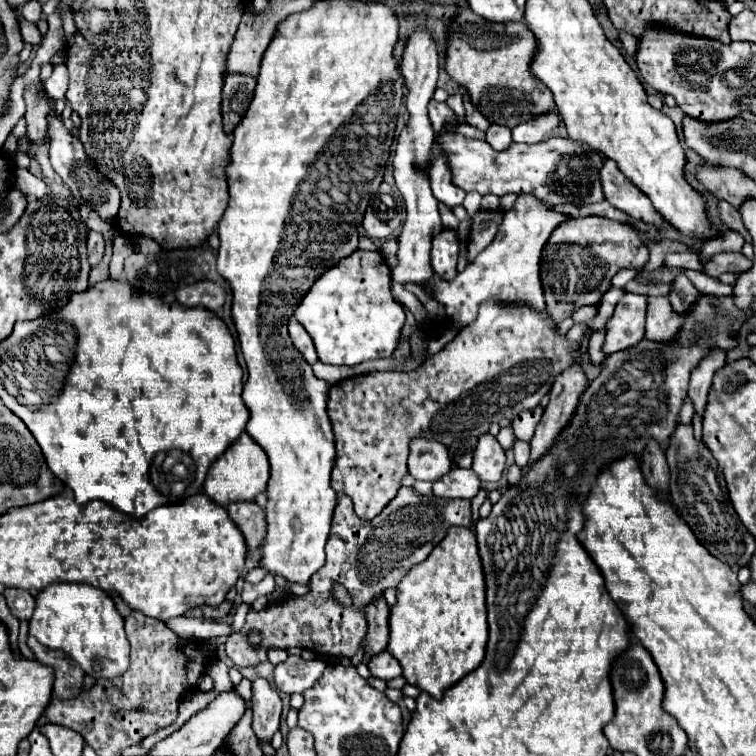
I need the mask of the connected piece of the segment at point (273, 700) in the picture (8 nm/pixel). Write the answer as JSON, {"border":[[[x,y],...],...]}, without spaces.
{"border":[[[262,677],[252,683],[252,729],[258,743],[268,743],[280,727],[282,701],[278,691]]]}

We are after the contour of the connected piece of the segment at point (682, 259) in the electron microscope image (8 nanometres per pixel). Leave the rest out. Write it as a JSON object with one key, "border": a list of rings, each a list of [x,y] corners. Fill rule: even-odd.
{"border":[[[682,252],[666,256],[664,264],[669,267],[679,267],[702,272],[703,265],[696,252]]]}

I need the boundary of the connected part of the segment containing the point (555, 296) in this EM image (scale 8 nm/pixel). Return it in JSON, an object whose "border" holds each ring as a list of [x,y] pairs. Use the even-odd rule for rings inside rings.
{"border":[[[590,215],[566,219],[556,227],[542,253],[542,285],[546,309],[556,323],[562,323],[582,305],[598,305],[602,295],[612,287],[612,277],[620,269],[640,271],[648,261],[648,247],[636,229],[606,217]]]}

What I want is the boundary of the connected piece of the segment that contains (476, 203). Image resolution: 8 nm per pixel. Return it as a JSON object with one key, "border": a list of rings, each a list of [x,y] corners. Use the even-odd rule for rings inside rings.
{"border":[[[472,191],[472,193],[468,193],[466,195],[466,199],[464,199],[464,207],[466,207],[466,211],[468,211],[468,215],[472,217],[474,215],[474,211],[478,211],[480,209],[480,201],[482,201],[482,197],[476,193],[476,191]]]}

